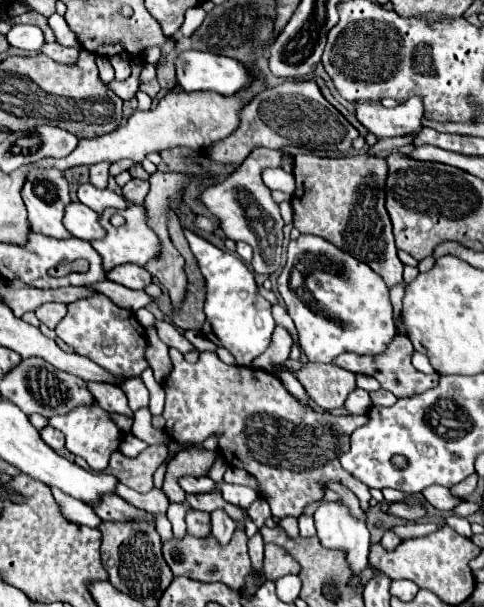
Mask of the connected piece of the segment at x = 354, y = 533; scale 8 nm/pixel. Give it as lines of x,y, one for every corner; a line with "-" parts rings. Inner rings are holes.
322,502
314,512
314,520
322,546
344,548
348,552
348,562
354,572
352,584
356,586
360,572
368,566
370,534
366,522
356,520
340,502

